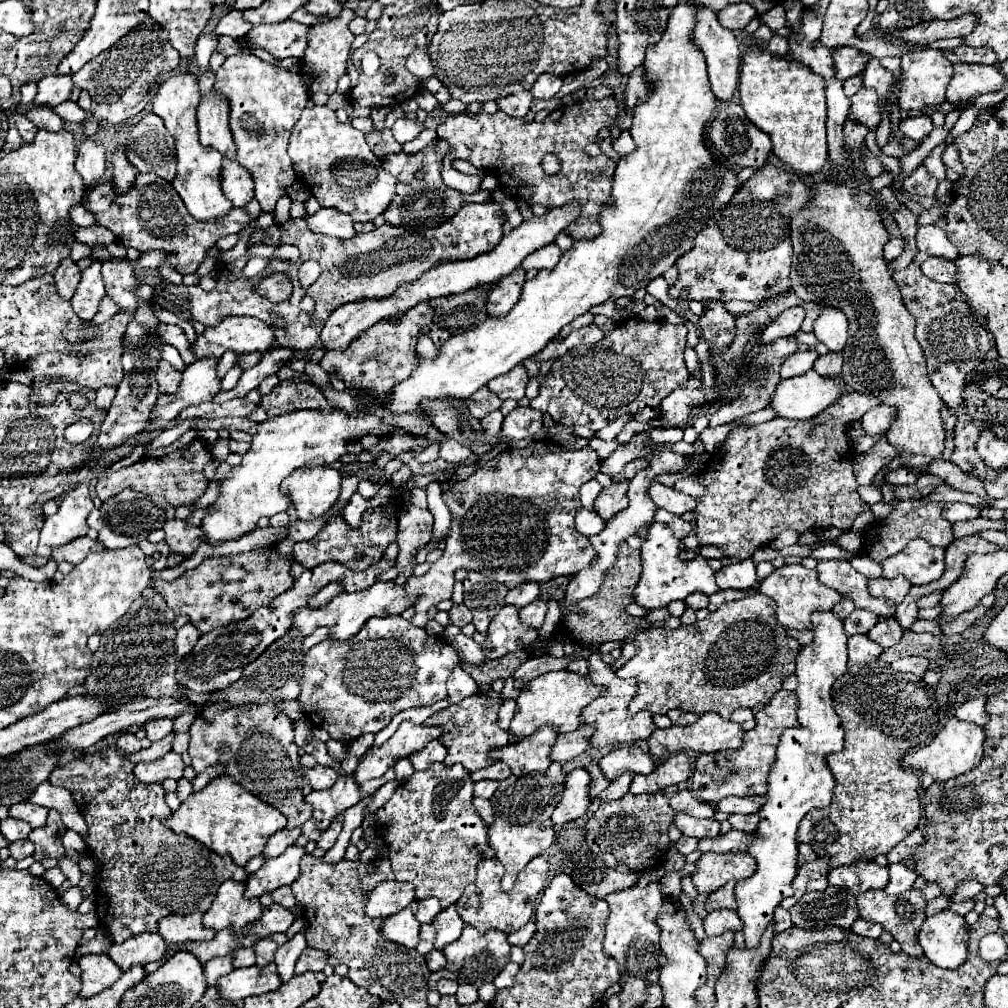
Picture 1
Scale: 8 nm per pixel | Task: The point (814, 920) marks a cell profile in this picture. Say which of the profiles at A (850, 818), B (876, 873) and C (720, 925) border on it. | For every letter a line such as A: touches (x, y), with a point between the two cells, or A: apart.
A: apart
B: touches (843, 888)
C: apart

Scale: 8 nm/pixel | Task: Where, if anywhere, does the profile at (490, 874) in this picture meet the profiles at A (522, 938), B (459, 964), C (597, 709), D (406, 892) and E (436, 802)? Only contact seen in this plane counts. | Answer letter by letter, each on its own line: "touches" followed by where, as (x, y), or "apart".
A: touches (520, 927)
B: touches (487, 930)
C: apart
D: apart
E: touches (475, 876)

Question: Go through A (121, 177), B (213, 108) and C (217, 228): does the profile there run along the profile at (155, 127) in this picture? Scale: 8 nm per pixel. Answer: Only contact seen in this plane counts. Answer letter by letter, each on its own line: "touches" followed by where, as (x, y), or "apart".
A: touches (129, 159)
B: apart
C: touches (156, 175)

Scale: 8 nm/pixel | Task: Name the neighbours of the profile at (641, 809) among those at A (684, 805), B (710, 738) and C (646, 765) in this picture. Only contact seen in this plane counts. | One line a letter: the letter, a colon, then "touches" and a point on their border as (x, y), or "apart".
A: touches (669, 802)
B: apart
C: apart

